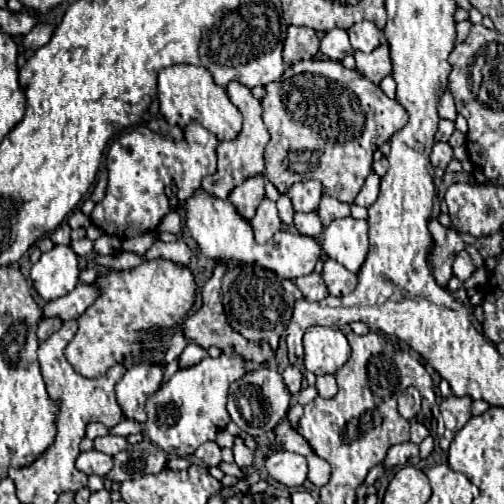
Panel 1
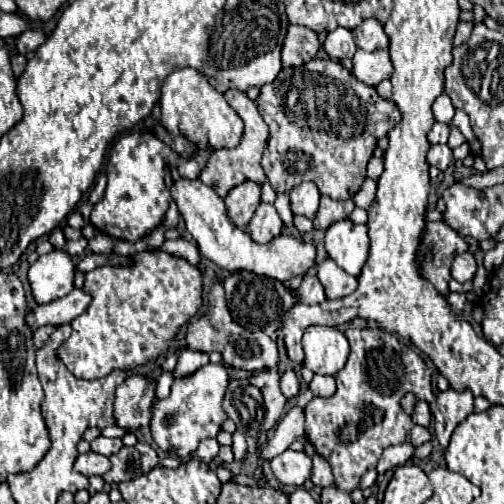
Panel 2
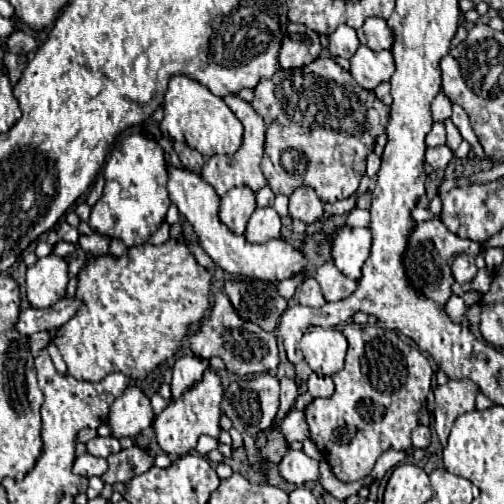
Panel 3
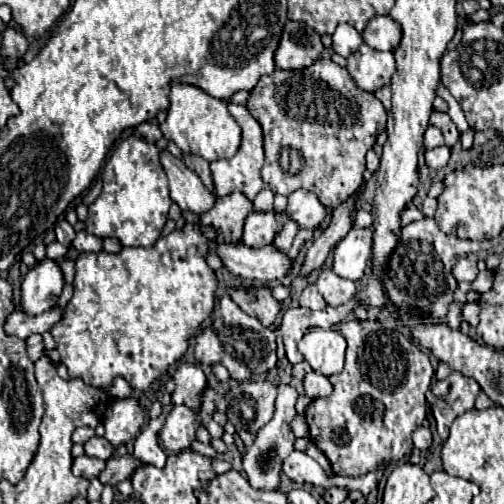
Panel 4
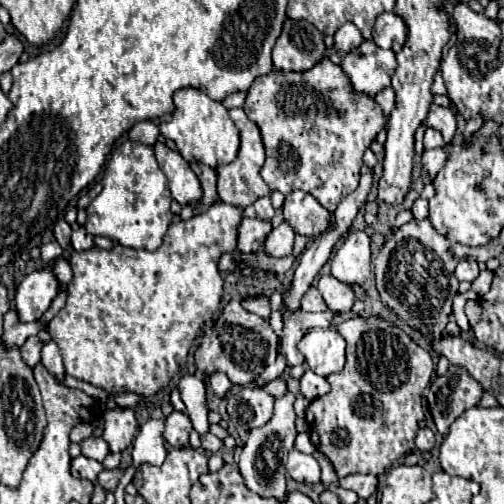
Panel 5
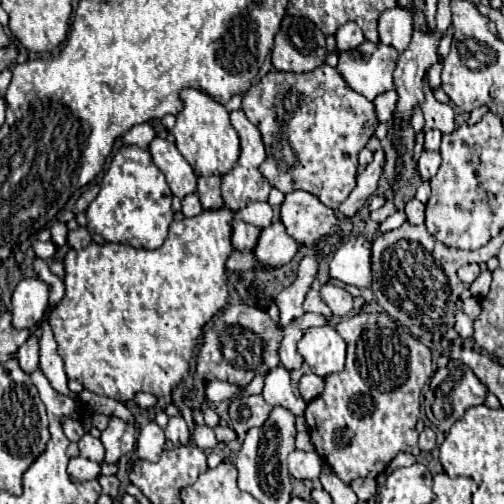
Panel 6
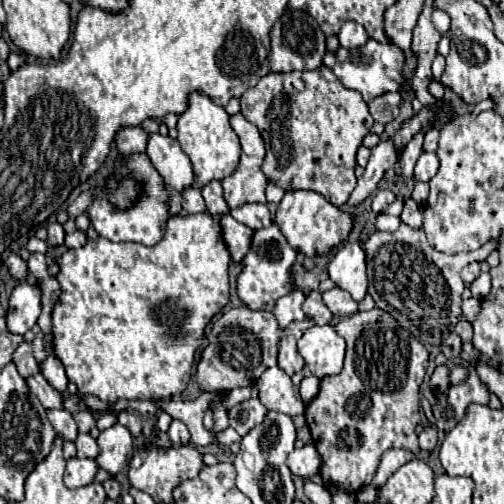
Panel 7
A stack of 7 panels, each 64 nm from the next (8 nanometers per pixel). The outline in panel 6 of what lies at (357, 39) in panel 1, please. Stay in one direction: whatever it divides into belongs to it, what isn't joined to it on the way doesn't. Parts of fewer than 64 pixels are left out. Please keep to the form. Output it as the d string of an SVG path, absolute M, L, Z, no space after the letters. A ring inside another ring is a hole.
M402 6L384 10L378 20L378 32L382 44L394 46L398 52L404 52L414 32L414 10Z

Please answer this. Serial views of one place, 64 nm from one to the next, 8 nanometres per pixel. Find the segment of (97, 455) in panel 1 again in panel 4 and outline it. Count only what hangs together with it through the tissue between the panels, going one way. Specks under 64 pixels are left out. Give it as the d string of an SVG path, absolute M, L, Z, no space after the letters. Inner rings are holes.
M78 456L72 462L74 476L82 476L82 478L88 478L88 480L96 478L104 468L106 468L104 460L96 460L96 458L90 458L90 456Z

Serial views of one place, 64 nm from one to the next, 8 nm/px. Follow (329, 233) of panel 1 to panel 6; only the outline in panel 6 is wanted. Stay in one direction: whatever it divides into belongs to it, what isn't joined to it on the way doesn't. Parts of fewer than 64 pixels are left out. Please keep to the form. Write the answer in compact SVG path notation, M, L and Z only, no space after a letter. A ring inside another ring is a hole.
M352 236L334 252L334 258L330 260L330 276L356 288L370 286L370 248L366 246L364 236Z

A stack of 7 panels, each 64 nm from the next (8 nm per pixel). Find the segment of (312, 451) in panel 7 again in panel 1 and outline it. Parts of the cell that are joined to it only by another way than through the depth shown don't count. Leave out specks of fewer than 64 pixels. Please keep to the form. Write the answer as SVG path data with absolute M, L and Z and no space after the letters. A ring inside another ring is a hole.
M276 452L266 458L266 470L284 486L302 486L308 476L308 462L294 452Z

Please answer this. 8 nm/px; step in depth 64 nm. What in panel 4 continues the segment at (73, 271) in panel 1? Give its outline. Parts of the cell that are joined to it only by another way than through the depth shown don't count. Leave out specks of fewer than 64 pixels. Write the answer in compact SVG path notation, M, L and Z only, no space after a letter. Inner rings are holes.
M42 260L38 266L34 266L24 282L22 282L22 296L20 306L26 316L38 316L46 310L50 310L64 286L62 270L54 260Z

